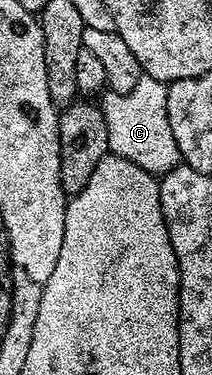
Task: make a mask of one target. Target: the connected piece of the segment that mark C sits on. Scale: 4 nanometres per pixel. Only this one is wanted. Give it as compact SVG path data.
M144 74L129 95L118 95L106 90L99 101L100 109L106 117L106 129L109 131L109 151L156 175L175 169L182 160L181 151L169 126L167 88L164 82Z

